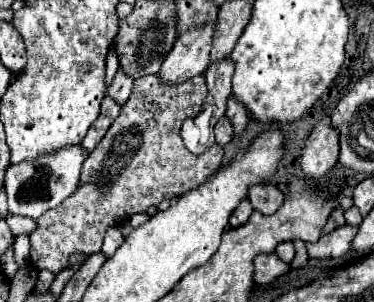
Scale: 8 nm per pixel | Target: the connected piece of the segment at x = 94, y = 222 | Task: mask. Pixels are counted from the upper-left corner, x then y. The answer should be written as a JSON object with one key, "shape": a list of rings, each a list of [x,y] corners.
{"shape":[[[159,74],[155,76],[141,76],[133,82],[133,92],[129,100],[123,104],[121,114],[115,118],[103,140],[97,148],[87,156],[81,168],[81,180],[75,194],[71,194],[59,208],[45,212],[37,220],[37,230],[29,236],[31,240],[31,266],[37,270],[51,270],[59,272],[67,268],[67,258],[75,252],[83,252],[91,256],[93,252],[101,250],[105,230],[115,226],[137,212],[145,212],[149,206],[157,206],[163,198],[175,198],[185,190],[199,186],[207,180],[223,160],[223,146],[217,142],[207,148],[203,154],[191,154],[181,140],[181,124],[185,118],[195,118],[195,112],[203,106],[207,98],[207,82],[203,74],[197,74],[181,84],[165,84]]]}

